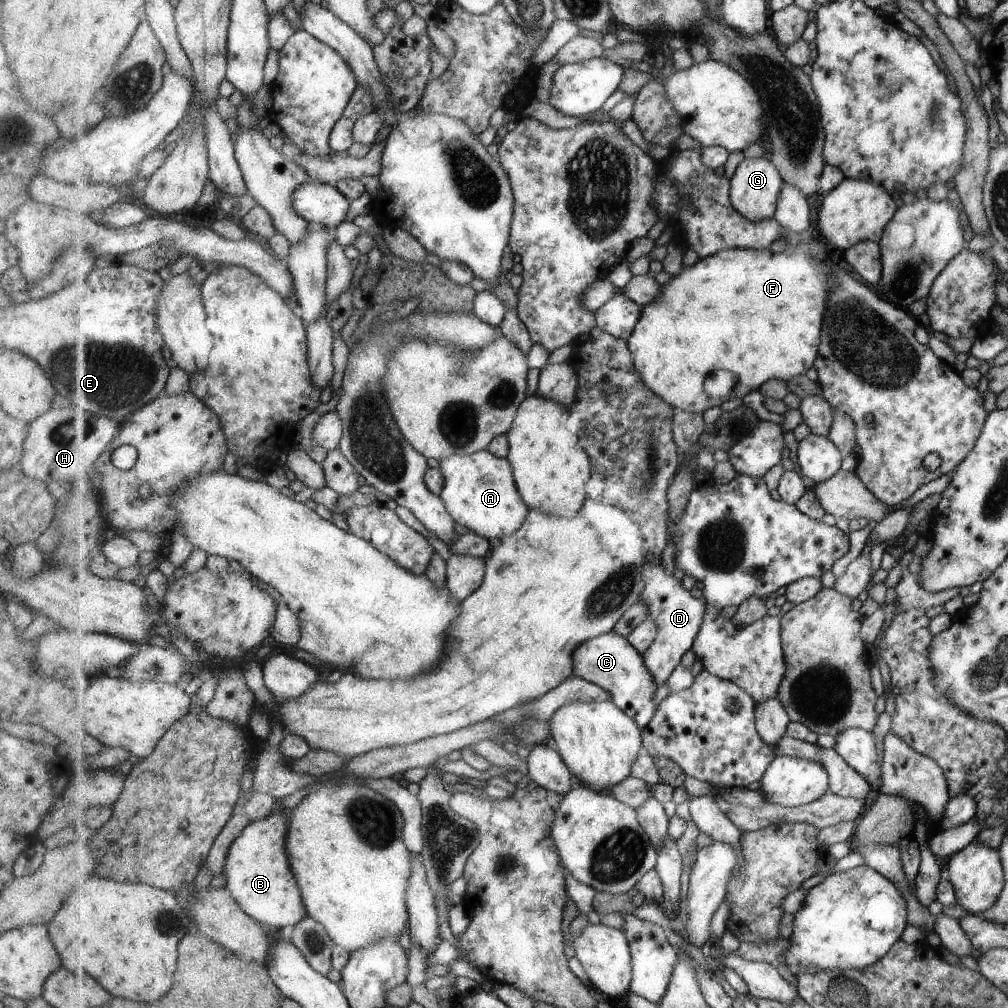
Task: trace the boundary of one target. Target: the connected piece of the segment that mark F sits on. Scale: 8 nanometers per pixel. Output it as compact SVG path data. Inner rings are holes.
M814 241L813 243L787 244L787 247L780 253L772 252L771 249L725 249L709 255L705 258L699 258L698 261L690 267L681 267L681 272L673 276L664 285L662 293L647 306L643 307L642 315L628 339L628 345L634 356L634 361L640 375L643 377L645 384L655 394L663 397L676 410L702 413L713 406L721 407L725 400L711 396L704 387L705 379L713 372L728 370L737 375L737 381L733 392L729 394L729 399L742 399L745 395L753 390L759 391L760 388L769 379L781 379L790 381L796 376L805 374L807 370L814 367L815 361L820 353L820 344L823 334L823 321L825 320L828 300L832 288L837 285L834 282L834 264L829 260L829 256L821 249L821 246Z

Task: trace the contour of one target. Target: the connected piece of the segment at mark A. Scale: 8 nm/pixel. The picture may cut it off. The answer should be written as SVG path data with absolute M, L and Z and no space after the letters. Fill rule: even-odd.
M485 449L467 456L453 455L443 459L440 469L445 479L440 495L457 524L488 539L509 536L525 524L531 508L519 492L508 458L496 457Z

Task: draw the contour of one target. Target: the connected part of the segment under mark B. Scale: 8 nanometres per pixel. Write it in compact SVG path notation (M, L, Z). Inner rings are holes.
M283 809L253 820L240 832L228 850L223 867L225 888L241 908L256 921L280 930L299 924L308 914L297 876L288 855L288 836L291 810Z

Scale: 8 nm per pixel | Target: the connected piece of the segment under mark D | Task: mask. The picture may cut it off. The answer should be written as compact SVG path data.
M662 554L654 564L647 561L643 565L642 575L646 580L646 587L640 600L647 605L648 618L653 619L659 627L657 639L642 655L655 682L661 686L680 665L683 654L694 647L703 619L706 618L706 602L695 598L685 589L682 581L677 580L673 573L667 572L666 566L662 563Z

